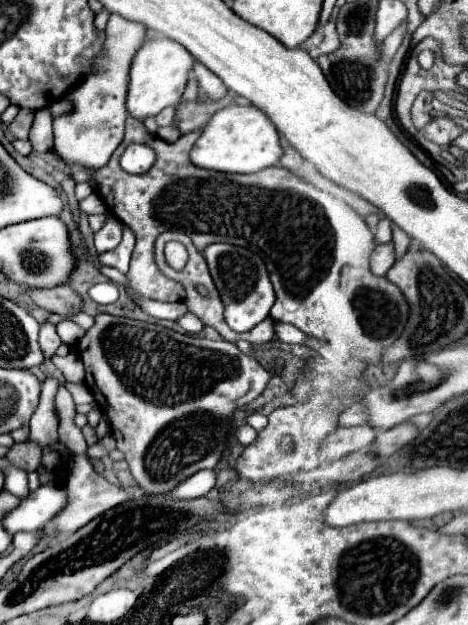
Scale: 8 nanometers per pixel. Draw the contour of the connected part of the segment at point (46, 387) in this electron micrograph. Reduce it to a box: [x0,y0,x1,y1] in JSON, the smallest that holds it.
[29,377,61,447]

